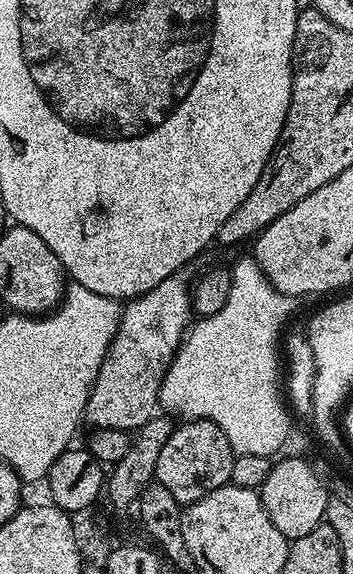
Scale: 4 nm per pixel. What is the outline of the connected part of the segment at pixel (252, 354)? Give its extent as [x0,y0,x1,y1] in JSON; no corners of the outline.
[159,254,291,456]

